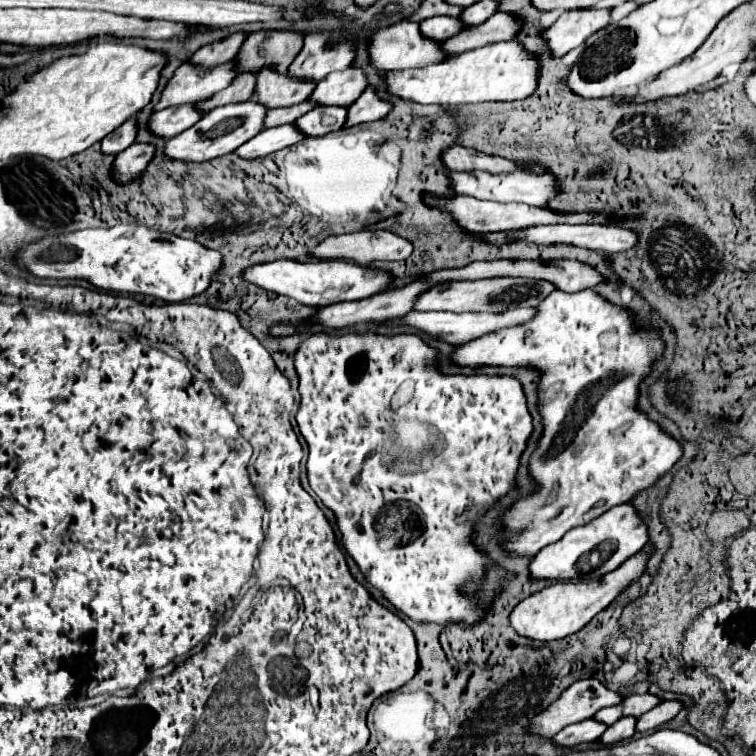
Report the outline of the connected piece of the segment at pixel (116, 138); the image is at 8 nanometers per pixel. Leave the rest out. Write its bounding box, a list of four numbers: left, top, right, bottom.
[102,118,136,156]

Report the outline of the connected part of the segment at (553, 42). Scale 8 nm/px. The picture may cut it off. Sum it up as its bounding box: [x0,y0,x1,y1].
[542,8,610,58]

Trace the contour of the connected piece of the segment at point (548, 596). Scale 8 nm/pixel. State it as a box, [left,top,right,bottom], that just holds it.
[510,546,652,642]

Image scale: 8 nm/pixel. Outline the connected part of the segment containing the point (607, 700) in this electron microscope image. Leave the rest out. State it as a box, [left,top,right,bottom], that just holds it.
[528,678,622,740]

